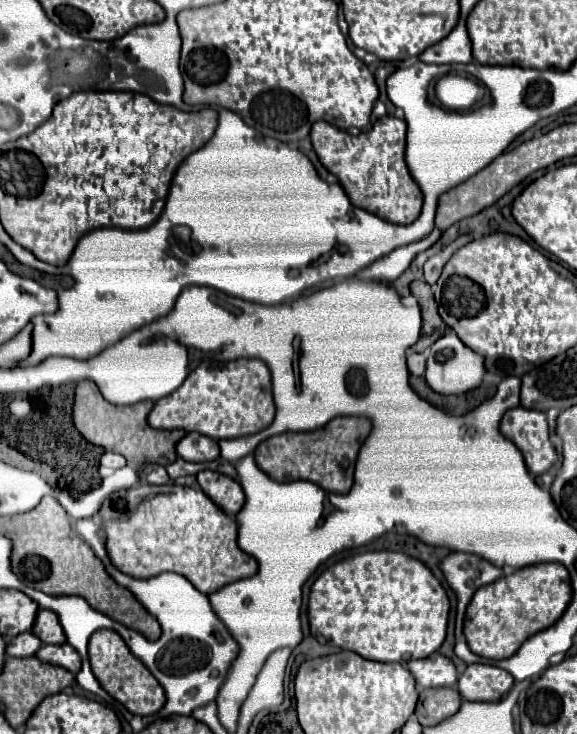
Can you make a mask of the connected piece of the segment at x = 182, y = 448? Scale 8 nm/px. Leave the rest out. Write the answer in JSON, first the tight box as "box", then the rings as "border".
{"box":[177,432,219,462],"border":[[[189,432],[179,444],[177,454],[187,462],[209,462],[219,458],[217,440],[209,440],[209,436],[201,436],[199,432]]]}

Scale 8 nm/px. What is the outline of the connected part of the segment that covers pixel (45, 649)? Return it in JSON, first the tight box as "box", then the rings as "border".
{"box":[35,644,81,674],"border":[[[69,644],[41,646],[35,656],[41,658],[43,662],[49,662],[49,664],[55,664],[55,666],[63,666],[63,668],[67,668],[73,674],[77,674],[81,670],[81,656]]]}

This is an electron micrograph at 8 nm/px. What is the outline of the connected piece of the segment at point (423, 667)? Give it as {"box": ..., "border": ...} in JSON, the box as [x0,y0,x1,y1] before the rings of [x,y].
{"box":[407,652,457,688],"border":[[[435,652],[423,660],[411,660],[407,664],[409,672],[415,676],[417,684],[423,688],[439,688],[439,686],[455,686],[457,670],[451,658]]]}

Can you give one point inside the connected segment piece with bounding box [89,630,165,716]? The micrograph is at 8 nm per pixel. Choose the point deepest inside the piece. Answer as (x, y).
(118, 671)

